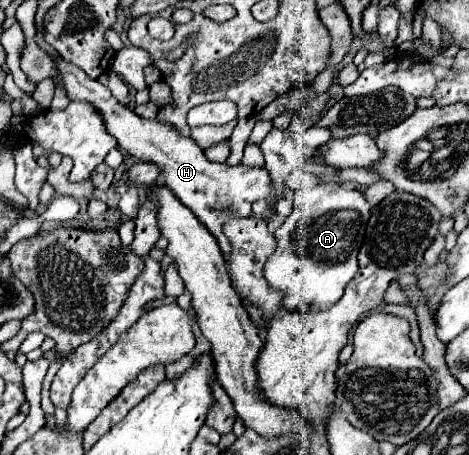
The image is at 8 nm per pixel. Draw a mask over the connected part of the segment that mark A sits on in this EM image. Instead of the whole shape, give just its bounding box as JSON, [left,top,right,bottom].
[264,184,372,310]

